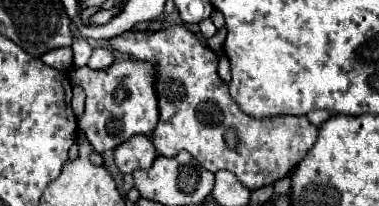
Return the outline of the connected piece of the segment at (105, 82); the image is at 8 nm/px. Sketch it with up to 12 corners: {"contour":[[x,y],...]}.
{"contour":[[150,65],[82,67],[78,129],[96,153],[158,123]]}

